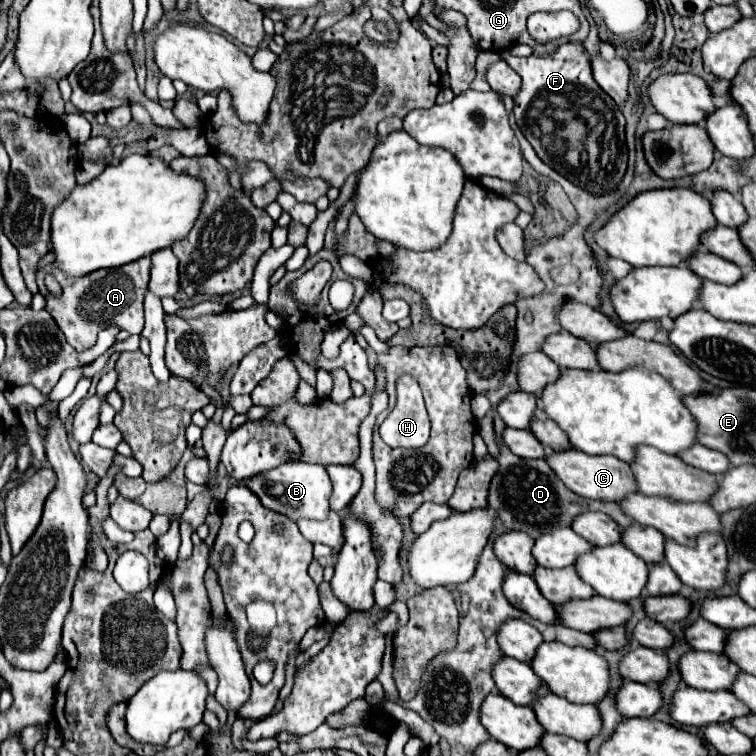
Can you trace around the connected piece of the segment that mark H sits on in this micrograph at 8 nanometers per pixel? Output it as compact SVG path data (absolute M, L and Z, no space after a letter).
M403 374L397 382L397 404L379 428L391 448L421 448L429 440L429 416L423 394L413 376Z

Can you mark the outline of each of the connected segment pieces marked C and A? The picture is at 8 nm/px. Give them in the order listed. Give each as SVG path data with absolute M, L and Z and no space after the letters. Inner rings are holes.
M567 450L567 452L555 452L553 456L547 458L547 462L553 468L553 472L561 476L563 484L583 498L593 498L603 502L621 502L625 500L625 494L637 492L631 466L627 462L617 460L615 456L589 456L581 450Z
M149 256L135 260L133 264L125 264L121 268L107 268L107 270L89 272L89 276L83 276L83 278L65 276L57 268L57 264L47 264L47 266L39 268L37 284L39 284L39 292L47 298L45 310L51 312L57 326L67 336L67 342L77 352L83 352L83 350L89 350L97 342L97 334L111 324L119 326L121 330L127 330L129 334L141 334L141 330L143 330L143 298L147 292L149 270L151 270ZM47 272L53 272L55 280L59 282L61 296L53 296L47 290L45 282L43 282Z

